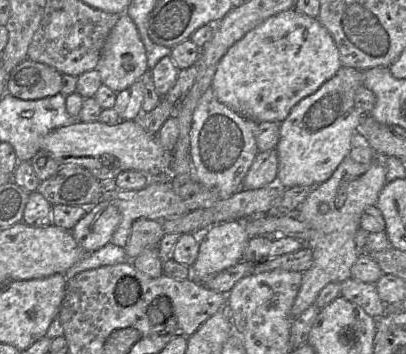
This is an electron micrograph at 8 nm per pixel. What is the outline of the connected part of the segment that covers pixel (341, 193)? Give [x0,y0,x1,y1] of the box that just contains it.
[291,155,386,319]

